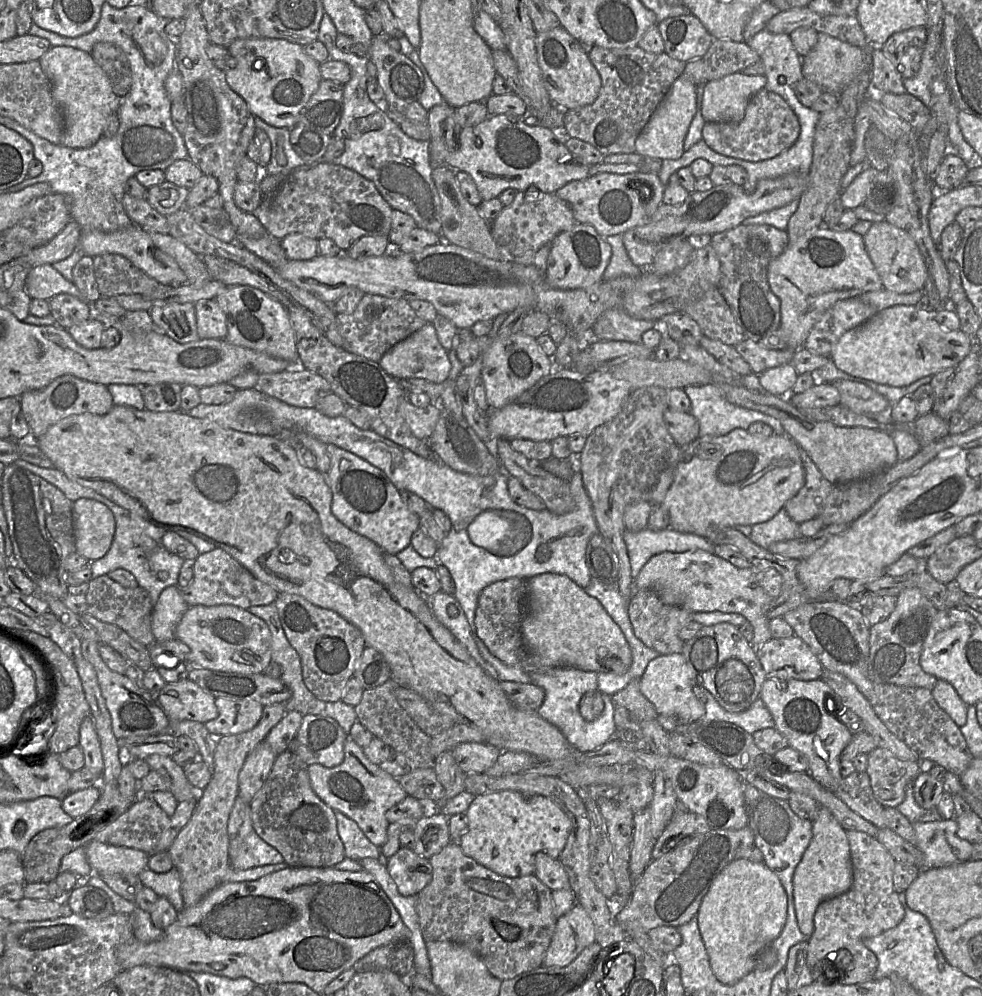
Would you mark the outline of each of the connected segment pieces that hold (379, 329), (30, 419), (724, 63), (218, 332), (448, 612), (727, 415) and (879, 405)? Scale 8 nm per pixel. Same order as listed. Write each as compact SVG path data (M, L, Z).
M364 294L351 314L336 314L336 320L339 332L345 341L345 350L374 362L378 362L393 345L404 340L427 324L425 320L416 315L408 301L374 294Z
M63 375L41 390L27 391L19 397L21 412L27 421L31 440L35 441L56 422L71 415L91 413L105 415L114 406L113 398L106 385L82 380L72 375Z
M713 39L705 55L686 62L682 76L697 86L697 107L700 110L706 83L741 72L759 61L758 53L746 42Z
M202 299L194 303L197 333L200 339L224 339L227 318L215 299Z
M439 591L426 598L435 618L466 646L471 656L489 676L497 679L495 669L482 659L477 645L477 642L482 641L475 635L455 597Z
M718 384L694 385L683 388L691 401L690 413L699 422L699 437L723 436L734 429L747 430L755 422L763 422L773 429L773 435L783 435L785 431L780 421L759 411L743 408L730 403L723 395Z
M848 380L833 383L840 394L840 405L858 414L880 414L891 409L888 400L871 387Z

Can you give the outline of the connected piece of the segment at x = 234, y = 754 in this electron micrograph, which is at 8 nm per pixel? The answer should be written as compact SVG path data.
M284 703L264 706L261 719L253 729L217 739L212 777L204 790L199 793L199 799L189 822L167 850L173 867L179 872L184 908L195 906L219 885L225 883L230 868L227 825L238 797L239 773L248 755L265 740L270 730L286 713Z

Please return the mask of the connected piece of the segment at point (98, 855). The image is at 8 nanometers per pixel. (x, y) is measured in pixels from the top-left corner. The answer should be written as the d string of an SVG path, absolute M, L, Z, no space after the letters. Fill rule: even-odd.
M92 840L85 846L88 863L94 874L138 875L148 867L149 854L127 847L114 846Z

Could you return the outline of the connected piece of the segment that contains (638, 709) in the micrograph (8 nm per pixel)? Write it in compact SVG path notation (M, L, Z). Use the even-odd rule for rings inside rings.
M640 679L632 680L625 688L611 695L615 707L625 708L637 723L658 717L653 704L641 693Z

